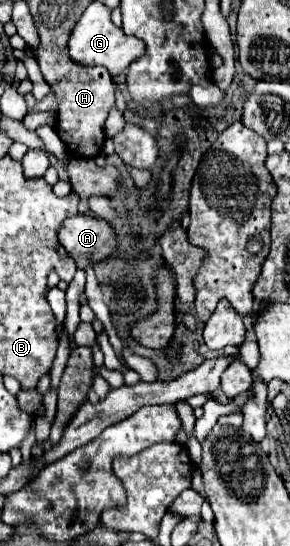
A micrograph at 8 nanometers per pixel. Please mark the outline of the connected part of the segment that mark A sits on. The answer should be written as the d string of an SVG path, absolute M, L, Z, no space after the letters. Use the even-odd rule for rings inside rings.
M74 215L64 221L58 239L78 269L104 261L120 247L116 231L104 219L92 215Z

